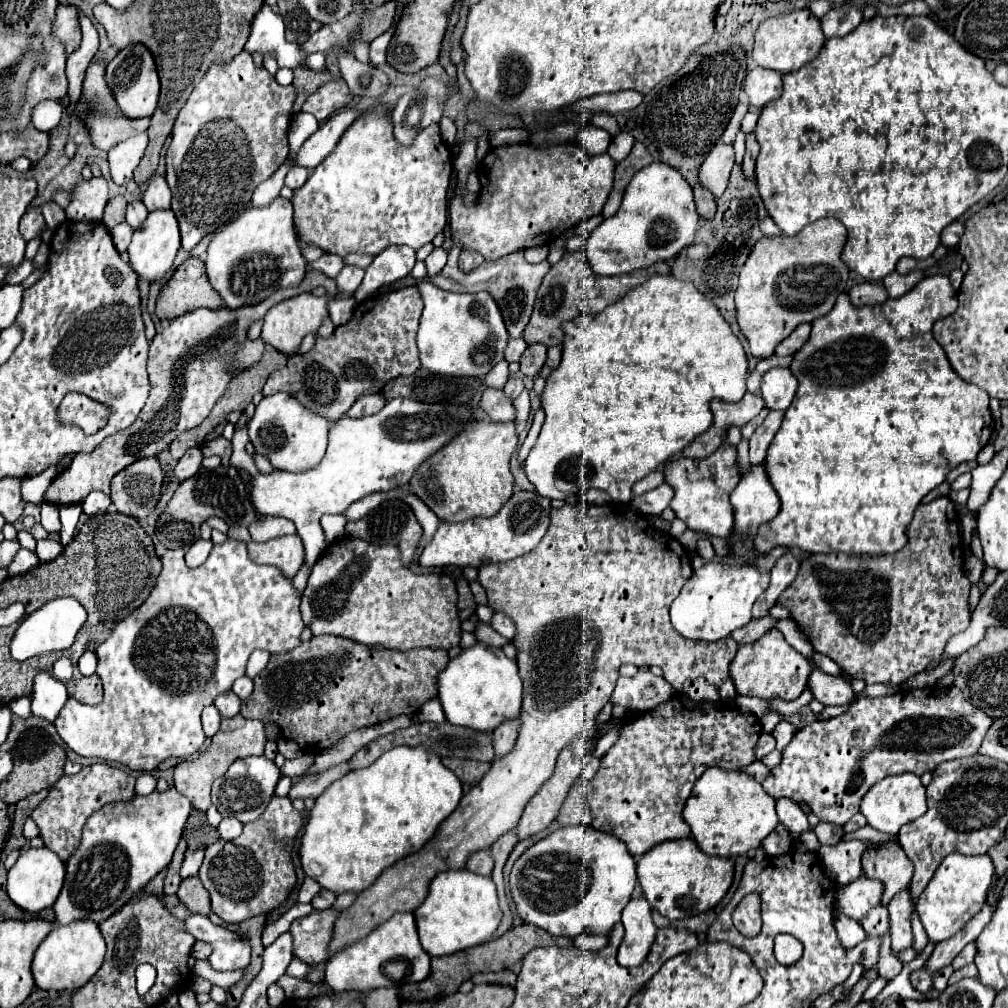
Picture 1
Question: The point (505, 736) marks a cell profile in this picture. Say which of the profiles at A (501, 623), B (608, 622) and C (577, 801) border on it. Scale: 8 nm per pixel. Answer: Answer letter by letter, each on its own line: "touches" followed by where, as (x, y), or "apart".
A: apart
B: touches (515, 739)
C: apart

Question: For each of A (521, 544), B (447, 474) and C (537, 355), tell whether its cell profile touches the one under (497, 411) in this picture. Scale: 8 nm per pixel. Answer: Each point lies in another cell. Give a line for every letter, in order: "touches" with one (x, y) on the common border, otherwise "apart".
A: apart
B: touches (499, 421)
C: apart

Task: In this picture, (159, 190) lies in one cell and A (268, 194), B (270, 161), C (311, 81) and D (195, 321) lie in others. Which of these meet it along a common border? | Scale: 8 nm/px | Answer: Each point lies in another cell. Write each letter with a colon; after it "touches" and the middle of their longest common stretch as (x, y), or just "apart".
A: apart
B: touches (170, 190)
C: apart
D: apart

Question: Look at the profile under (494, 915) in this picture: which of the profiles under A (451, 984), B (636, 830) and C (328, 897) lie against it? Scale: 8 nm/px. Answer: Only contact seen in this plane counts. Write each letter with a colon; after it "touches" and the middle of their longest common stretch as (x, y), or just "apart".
A: touches (468, 948)
B: apart
C: apart

